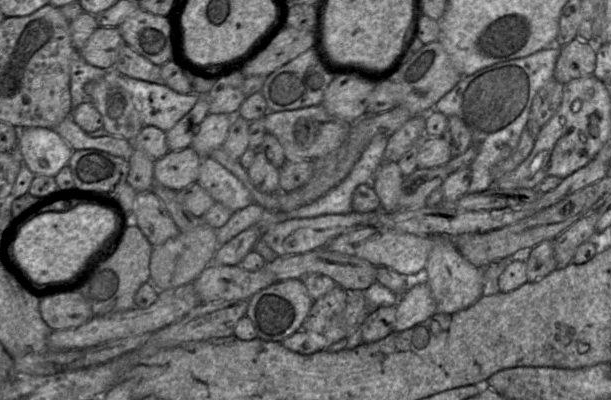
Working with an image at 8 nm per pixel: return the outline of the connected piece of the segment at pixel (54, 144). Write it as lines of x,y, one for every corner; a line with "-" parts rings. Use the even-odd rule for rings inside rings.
29,127
19,131
16,154
35,176
55,177
67,166
73,149
53,129

